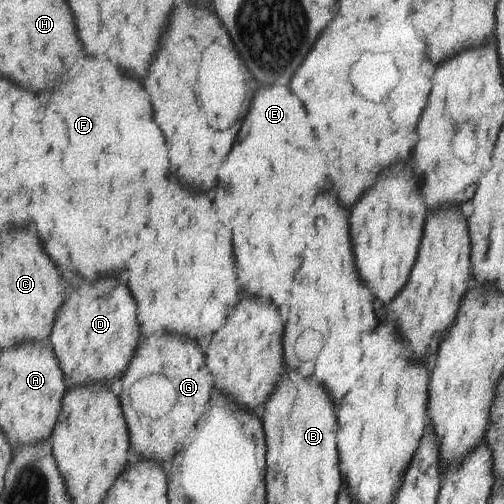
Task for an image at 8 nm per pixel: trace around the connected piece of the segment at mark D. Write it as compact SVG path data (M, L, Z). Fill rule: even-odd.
M103 276L97 282L77 280L77 292L61 308L57 328L53 328L51 336L61 368L65 368L65 384L69 389L87 386L89 382L113 382L129 366L139 340L137 302L125 284L111 276Z

